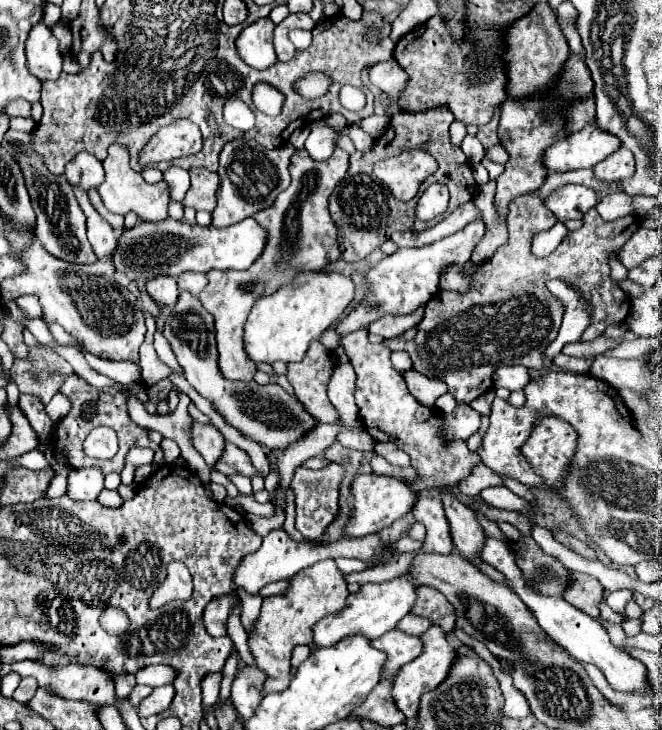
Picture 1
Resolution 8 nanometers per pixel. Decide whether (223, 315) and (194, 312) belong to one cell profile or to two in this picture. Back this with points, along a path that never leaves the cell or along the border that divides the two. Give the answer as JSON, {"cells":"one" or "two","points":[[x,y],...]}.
{"cells":"two","points":[[199,296],[203,306],[212,314],[215,321],[215,334],[219,353],[217,370],[220,370]]}

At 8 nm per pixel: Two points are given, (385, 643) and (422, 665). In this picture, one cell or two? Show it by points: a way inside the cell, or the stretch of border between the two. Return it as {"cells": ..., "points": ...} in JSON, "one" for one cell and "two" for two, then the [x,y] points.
{"cells":"two","points":[[393,680],[393,676],[406,663],[413,661],[420,655],[421,641],[419,636]]}

